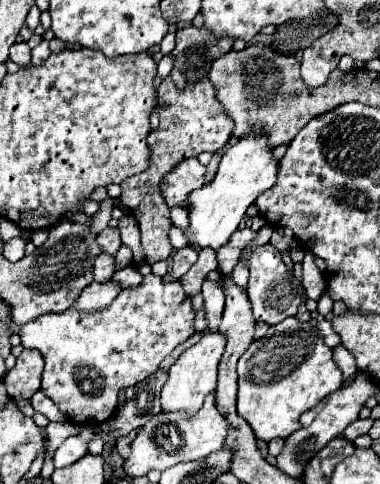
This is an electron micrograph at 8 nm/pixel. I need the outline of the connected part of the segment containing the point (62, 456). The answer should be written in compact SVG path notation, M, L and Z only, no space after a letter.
M78 436L74 438L68 438L62 442L62 446L54 452L54 466L56 468L64 468L64 466L70 466L74 464L76 460L82 458L82 454L88 452L88 442L86 440L80 440Z

